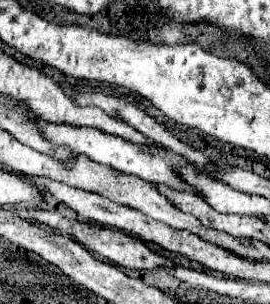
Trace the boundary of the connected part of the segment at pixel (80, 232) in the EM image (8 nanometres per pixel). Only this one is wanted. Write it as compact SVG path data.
M30 208L30 216L40 222L40 224L46 224L58 232L64 232L64 234L70 234L74 236L82 246L86 246L86 250L94 252L96 256L100 258L106 258L106 260L112 260L124 268L138 268L138 270L150 270L150 268L156 268L156 266L174 266L172 260L168 258L162 258L158 254L154 254L142 240L134 238L134 236L128 236L126 232L116 232L116 228L104 228L104 226L98 226L98 224L90 224L90 222L80 222L80 220L70 220L70 218L64 218L62 214L58 214L56 210L42 210L42 208Z

